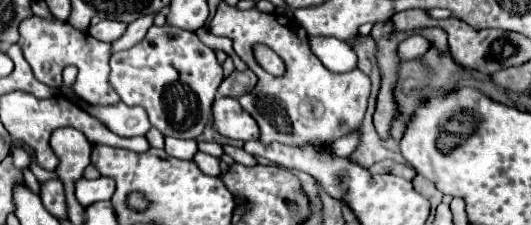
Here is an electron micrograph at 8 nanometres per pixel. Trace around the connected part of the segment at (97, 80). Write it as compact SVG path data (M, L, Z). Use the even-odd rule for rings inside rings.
M28 17L28 21L20 23L20 45L24 51L24 59L30 63L34 77L48 87L60 89L62 85L62 71L66 65L78 67L78 77L72 85L72 91L84 99L86 103L94 105L114 105L120 101L118 93L112 89L108 75L110 75L110 57L112 57L112 43L96 41L90 33L80 33L66 21L58 19L42 19L42 17Z

